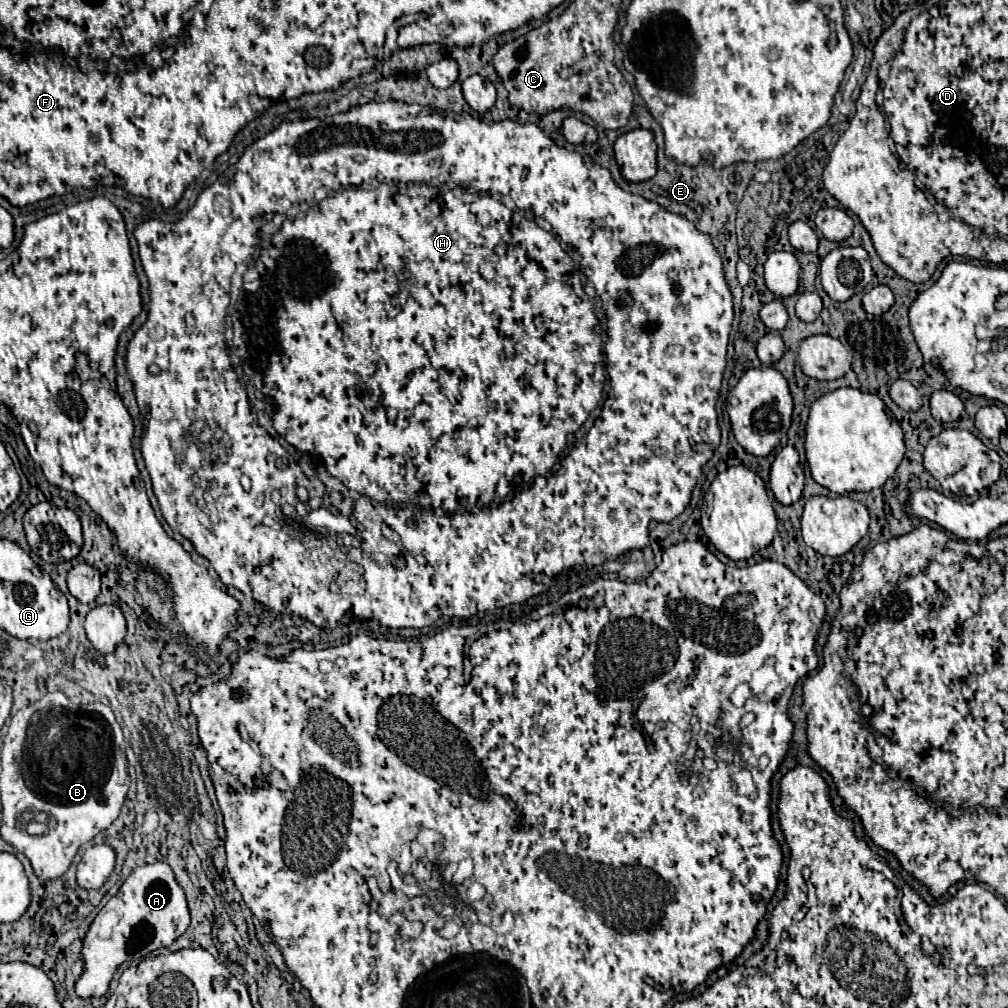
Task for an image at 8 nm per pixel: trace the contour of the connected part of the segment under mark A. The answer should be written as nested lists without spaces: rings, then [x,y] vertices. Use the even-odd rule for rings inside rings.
[[[154,862],[134,868],[120,890],[98,912],[84,936],[84,972],[76,980],[76,994],[84,1000],[104,996],[116,968],[122,962],[140,962],[152,950],[158,950],[160,944],[170,946],[178,936],[186,932],[188,924],[190,912],[186,906],[186,896],[184,890],[178,886],[172,868],[166,862]]]

